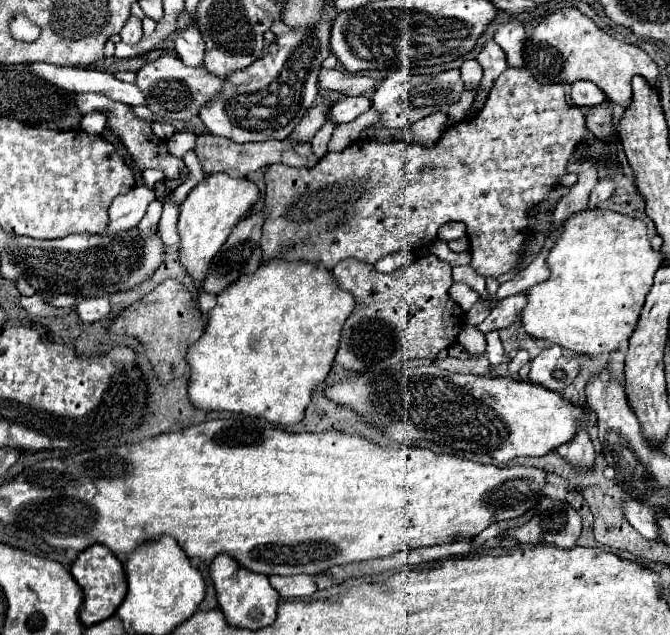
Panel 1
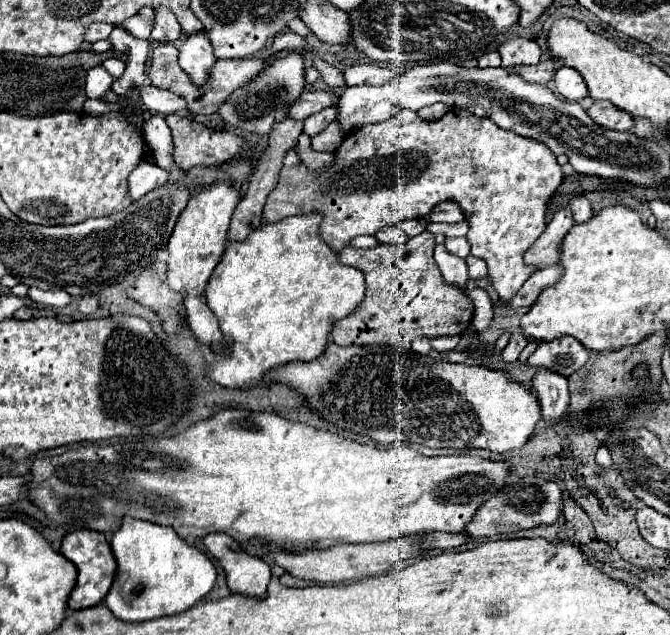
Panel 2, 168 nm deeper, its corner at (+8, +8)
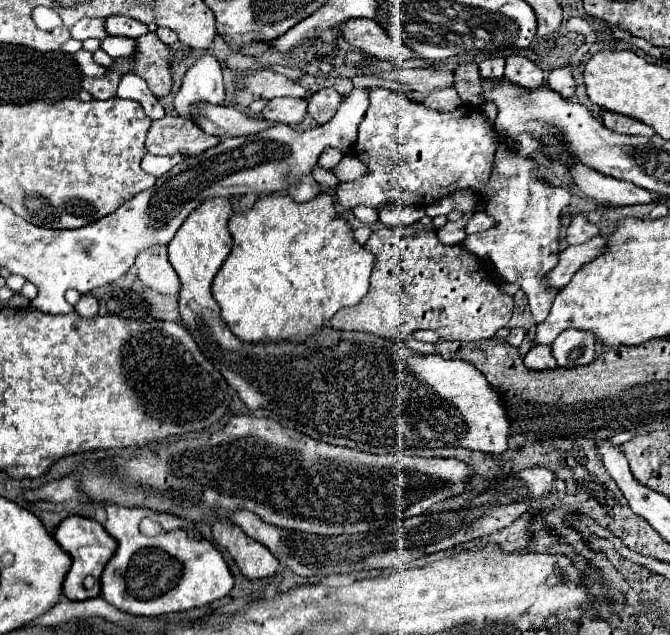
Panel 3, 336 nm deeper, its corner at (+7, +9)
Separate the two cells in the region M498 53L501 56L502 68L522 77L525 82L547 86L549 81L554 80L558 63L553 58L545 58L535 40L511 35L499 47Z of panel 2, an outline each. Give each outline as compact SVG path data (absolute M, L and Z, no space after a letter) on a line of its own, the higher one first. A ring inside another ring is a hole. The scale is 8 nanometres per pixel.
M511 35L498 51L502 60L502 68L515 67L519 65L534 65L540 63L544 58L543 51L535 40L523 39Z
M544 57L540 63L509 67L506 68L506 72L522 77L525 82L547 86L549 81L554 80L557 65L557 61L553 58Z

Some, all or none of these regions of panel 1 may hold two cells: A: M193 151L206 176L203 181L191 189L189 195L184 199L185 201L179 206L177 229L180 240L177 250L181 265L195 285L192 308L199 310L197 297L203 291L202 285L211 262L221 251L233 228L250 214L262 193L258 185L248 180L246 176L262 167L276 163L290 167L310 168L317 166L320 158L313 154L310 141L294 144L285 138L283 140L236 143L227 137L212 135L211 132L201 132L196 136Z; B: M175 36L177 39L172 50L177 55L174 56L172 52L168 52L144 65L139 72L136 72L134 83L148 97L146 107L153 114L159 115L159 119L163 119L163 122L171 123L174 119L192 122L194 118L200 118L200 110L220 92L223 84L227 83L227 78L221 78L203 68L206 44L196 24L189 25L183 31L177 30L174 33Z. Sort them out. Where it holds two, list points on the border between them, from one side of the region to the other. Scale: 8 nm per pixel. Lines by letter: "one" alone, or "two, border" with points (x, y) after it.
A: two, border (206, 176), (215, 172), (223, 172), (233, 177), (245, 178)
B: two, border (176, 56), (189, 66), (202, 66)

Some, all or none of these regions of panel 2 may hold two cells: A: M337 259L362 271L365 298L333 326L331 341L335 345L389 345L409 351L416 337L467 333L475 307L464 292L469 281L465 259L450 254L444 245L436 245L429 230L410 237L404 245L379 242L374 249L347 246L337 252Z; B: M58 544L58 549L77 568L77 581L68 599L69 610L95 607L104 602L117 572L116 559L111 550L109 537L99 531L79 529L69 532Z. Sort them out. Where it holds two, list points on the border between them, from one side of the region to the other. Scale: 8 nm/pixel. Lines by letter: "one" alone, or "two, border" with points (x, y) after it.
A: two, border (436, 245), (433, 250), (433, 258), (441, 276), (447, 282), (463, 290)
B: one

